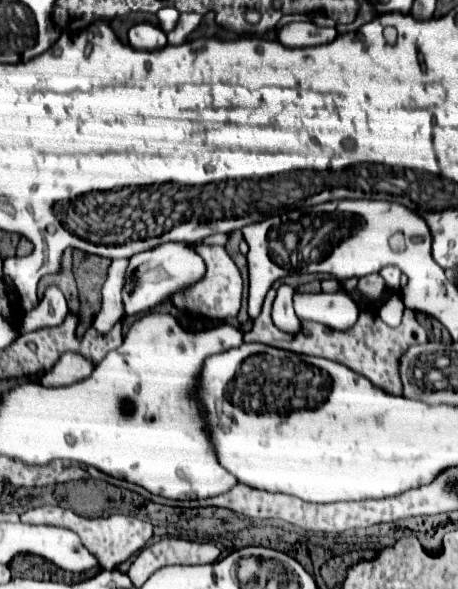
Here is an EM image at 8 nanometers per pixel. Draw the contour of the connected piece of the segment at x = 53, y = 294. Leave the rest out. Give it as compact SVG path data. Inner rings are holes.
M48 286L38 306L24 316L22 330L26 332L28 328L34 328L34 326L56 326L64 320L66 312L68 312L68 306L62 290L58 286Z

